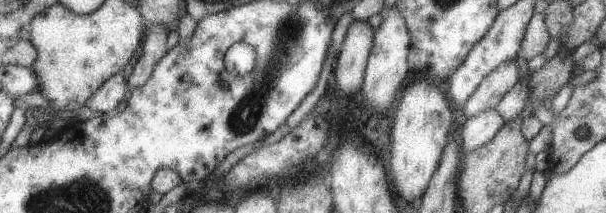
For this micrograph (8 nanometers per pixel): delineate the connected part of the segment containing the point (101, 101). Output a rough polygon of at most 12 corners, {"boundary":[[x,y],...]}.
{"boundary":[[122,71],[86,100],[94,112],[113,112],[126,92]]}

